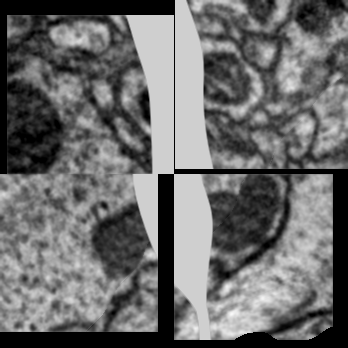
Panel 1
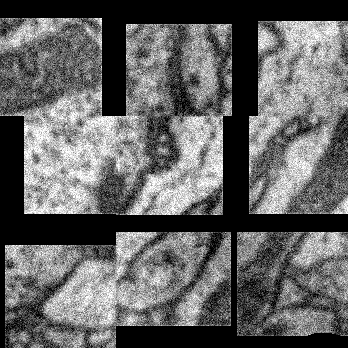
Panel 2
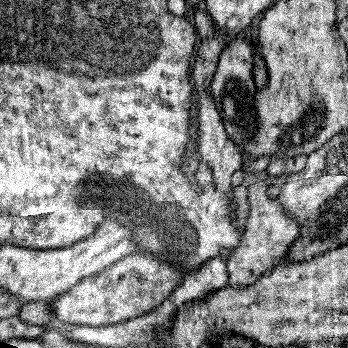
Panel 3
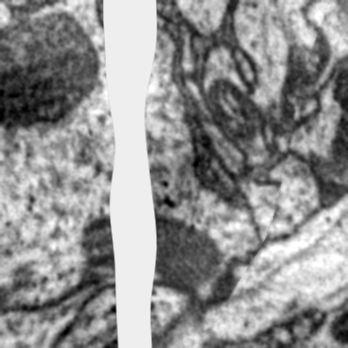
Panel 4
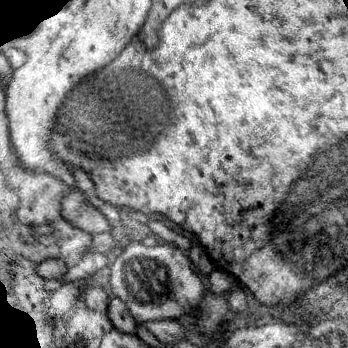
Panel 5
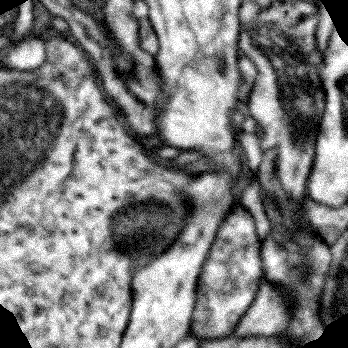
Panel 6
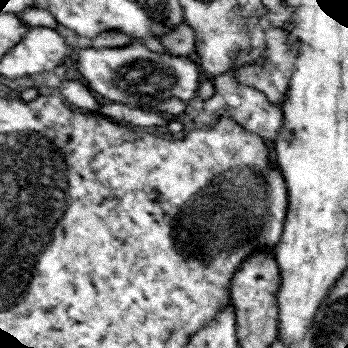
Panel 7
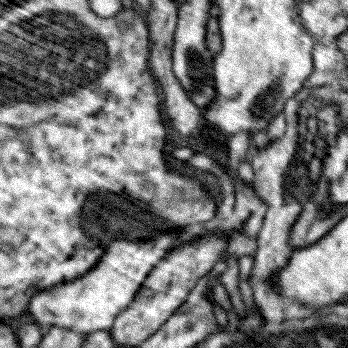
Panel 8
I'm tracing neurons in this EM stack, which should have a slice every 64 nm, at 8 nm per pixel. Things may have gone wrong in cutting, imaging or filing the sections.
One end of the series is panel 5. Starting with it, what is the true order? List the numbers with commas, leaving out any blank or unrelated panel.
5, 1, 7, 4, 3, 8, 6, 2

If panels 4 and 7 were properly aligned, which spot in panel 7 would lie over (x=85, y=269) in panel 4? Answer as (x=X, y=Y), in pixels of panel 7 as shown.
(x=200, y=274)

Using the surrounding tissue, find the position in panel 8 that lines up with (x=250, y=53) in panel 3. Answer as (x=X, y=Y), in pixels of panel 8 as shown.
(x=206, y=19)

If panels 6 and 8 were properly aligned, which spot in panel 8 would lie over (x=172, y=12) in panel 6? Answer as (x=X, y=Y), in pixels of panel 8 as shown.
(x=244, y=34)

